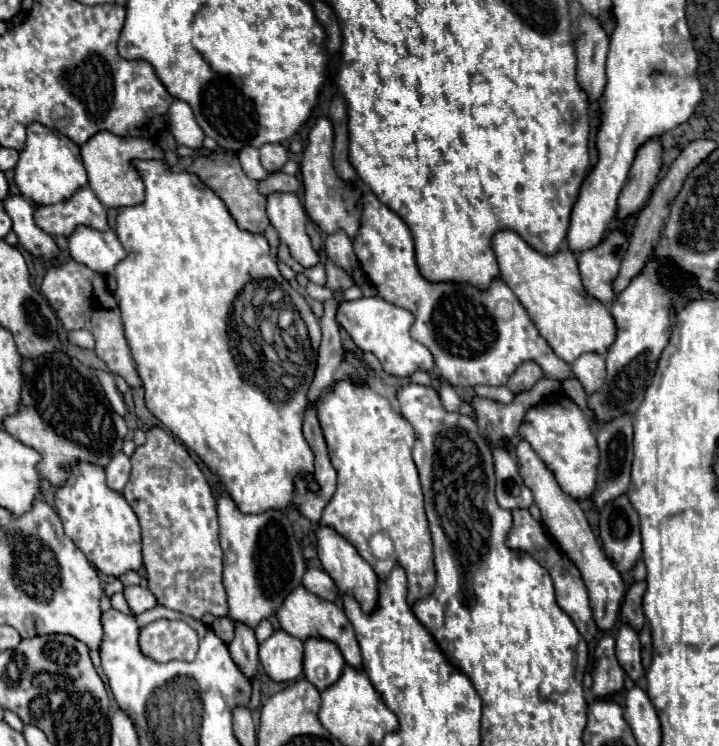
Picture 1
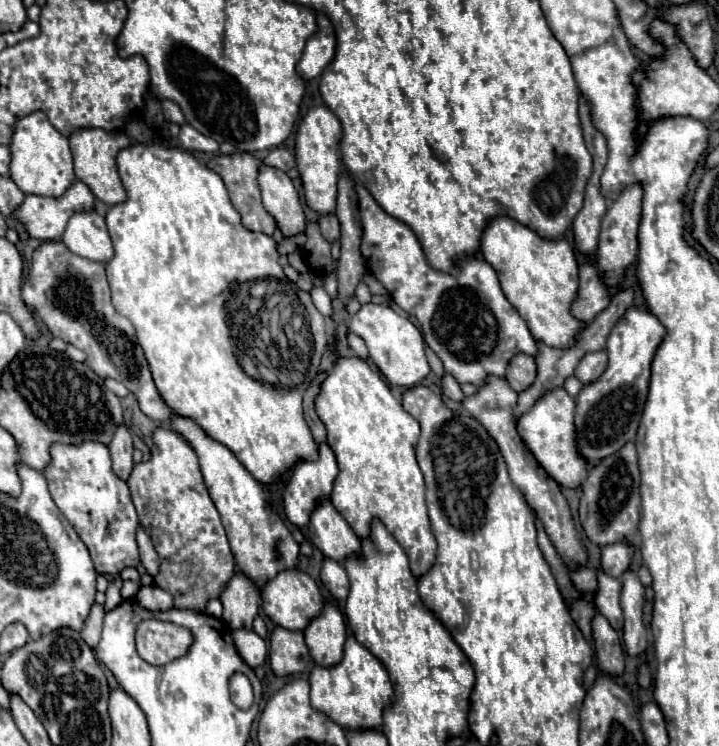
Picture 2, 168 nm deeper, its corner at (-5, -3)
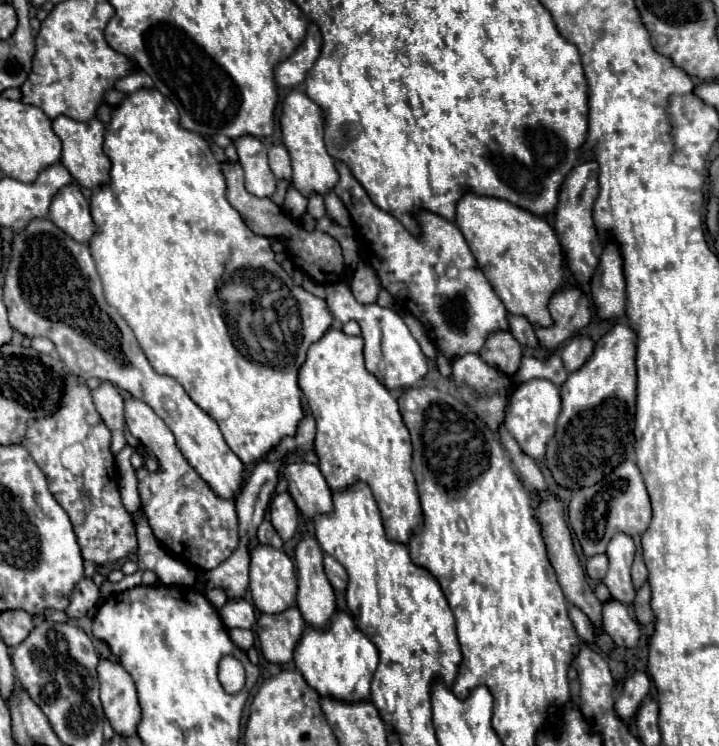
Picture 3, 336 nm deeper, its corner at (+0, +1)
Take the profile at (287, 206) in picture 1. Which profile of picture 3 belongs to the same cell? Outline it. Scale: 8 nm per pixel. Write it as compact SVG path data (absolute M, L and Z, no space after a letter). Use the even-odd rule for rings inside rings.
M240 136L234 140L238 162L244 170L246 190L258 198L272 196L276 190L276 178L268 166L266 146L254 136Z

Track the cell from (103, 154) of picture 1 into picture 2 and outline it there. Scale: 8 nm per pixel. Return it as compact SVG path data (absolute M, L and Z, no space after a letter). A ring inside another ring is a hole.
M85 128L85 130L73 132L69 136L69 144L71 144L71 152L73 152L77 180L85 182L89 186L89 190L95 194L95 198L99 198L107 206L115 206L115 204L125 202L127 194L125 194L125 188L119 180L115 160L123 148L129 148L133 144L133 140L125 132L107 132L101 128Z

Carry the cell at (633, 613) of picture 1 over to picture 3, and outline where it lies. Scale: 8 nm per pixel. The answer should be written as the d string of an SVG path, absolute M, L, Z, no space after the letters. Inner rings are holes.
M644 582L644 586L638 590L636 594L636 600L634 600L634 614L636 614L636 620L646 626L646 624L652 624L656 620L652 608L650 608L650 586L648 582Z

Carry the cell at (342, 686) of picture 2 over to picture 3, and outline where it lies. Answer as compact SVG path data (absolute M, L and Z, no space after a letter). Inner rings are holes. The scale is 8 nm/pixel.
M336 610L328 628L306 626L294 648L294 664L304 680L320 694L334 696L344 702L358 702L370 696L370 682L378 666L378 650L356 626L350 612Z

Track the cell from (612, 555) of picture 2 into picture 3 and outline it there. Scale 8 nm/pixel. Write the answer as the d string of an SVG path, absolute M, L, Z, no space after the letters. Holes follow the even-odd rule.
M598 554L596 558L588 558L586 574L592 580L602 580L606 576L606 570L608 570L608 558L604 554Z

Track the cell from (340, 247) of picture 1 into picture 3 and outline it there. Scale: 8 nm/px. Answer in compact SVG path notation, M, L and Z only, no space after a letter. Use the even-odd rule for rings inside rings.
M310 194L308 196L308 214L312 214L316 220L320 220L322 216L326 216L326 208L324 208L324 198L322 194Z

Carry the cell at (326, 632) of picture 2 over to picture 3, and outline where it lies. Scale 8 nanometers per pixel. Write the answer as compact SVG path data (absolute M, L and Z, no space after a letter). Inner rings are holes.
M304 534L294 556L298 568L296 606L300 608L306 624L312 622L312 626L324 626L324 622L328 622L328 614L336 610L336 598L324 574L322 548L316 538Z

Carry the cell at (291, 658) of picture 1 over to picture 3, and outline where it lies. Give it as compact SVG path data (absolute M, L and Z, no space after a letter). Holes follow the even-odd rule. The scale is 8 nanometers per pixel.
M290 606L280 614L260 614L256 634L264 658L276 664L292 662L292 650L296 646L296 638L300 638L304 630L304 624L306 622L298 606Z

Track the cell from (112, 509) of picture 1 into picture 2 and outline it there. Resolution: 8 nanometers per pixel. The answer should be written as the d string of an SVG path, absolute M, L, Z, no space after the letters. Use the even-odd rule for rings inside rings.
M99 442L81 446L53 444L51 464L45 468L49 492L61 514L87 546L99 574L119 574L123 568L139 566L135 532L139 528L127 484L111 470L109 448Z

